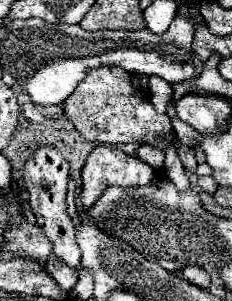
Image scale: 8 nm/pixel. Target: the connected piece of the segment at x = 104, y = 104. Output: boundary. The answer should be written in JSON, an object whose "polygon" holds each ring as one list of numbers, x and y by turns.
{"polygon":[[99,66,87,70,87,76,79,82,79,88,75,88,75,92,63,102,63,110,65,116,81,132,81,136,89,142,111,146,143,142,157,150,165,150,167,146,173,146,177,150,169,116,159,114,151,104,149,90,135,88,133,74,125,72,119,66]]}

